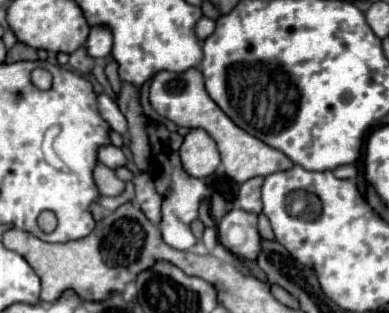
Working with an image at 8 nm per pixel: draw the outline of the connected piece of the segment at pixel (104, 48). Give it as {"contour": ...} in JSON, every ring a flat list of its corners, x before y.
{"contour":[[93,26,91,34,89,34,87,42,85,42,87,54,91,58,95,58,95,60,105,60,111,54,111,46,113,46,113,36,111,36,109,28]]}

